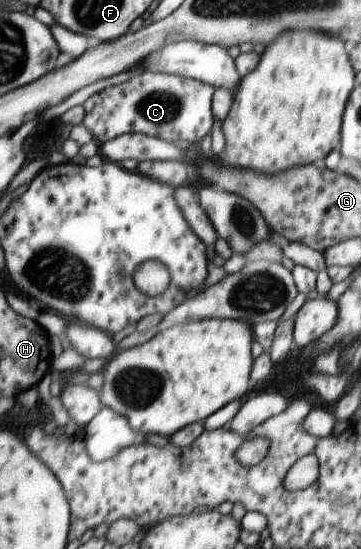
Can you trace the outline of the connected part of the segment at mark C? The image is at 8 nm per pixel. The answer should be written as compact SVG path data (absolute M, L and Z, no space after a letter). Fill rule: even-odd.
M143 71L125 82L106 87L93 94L83 104L85 106L84 127L101 143L111 141L126 133L141 132L167 141L188 141L191 144L210 135L215 125L213 108L216 87L205 81L186 78L175 74Z

